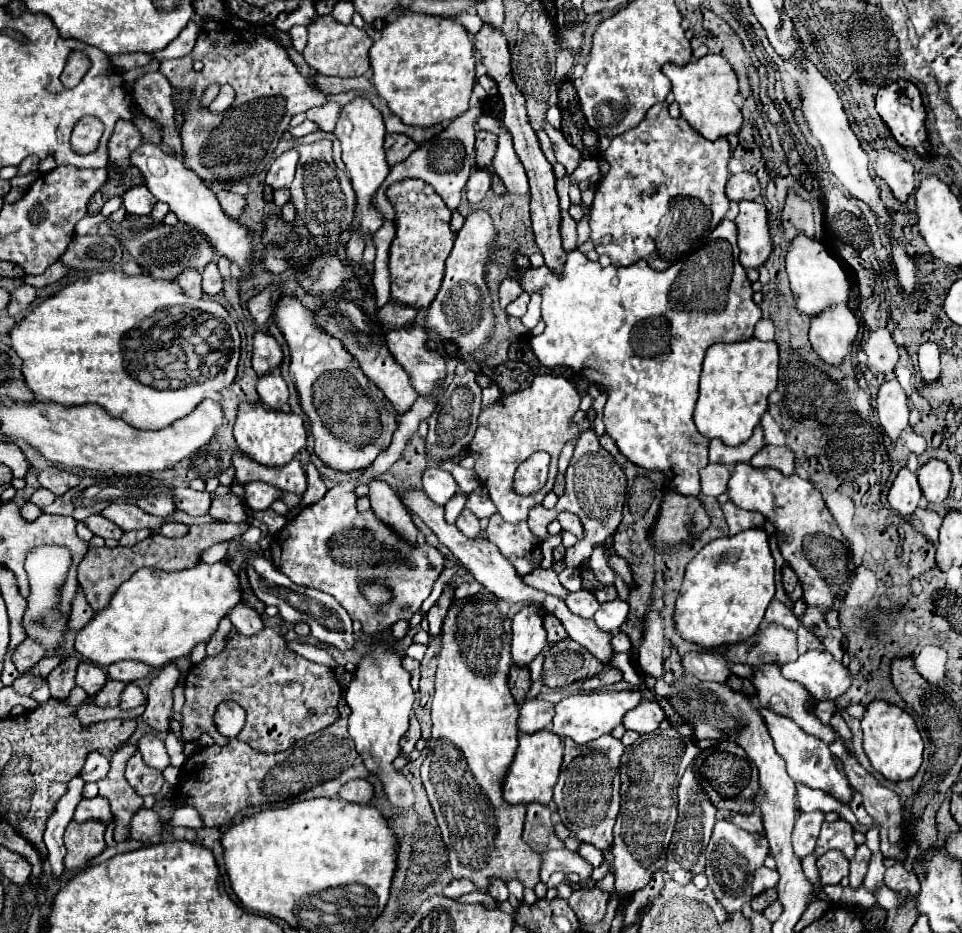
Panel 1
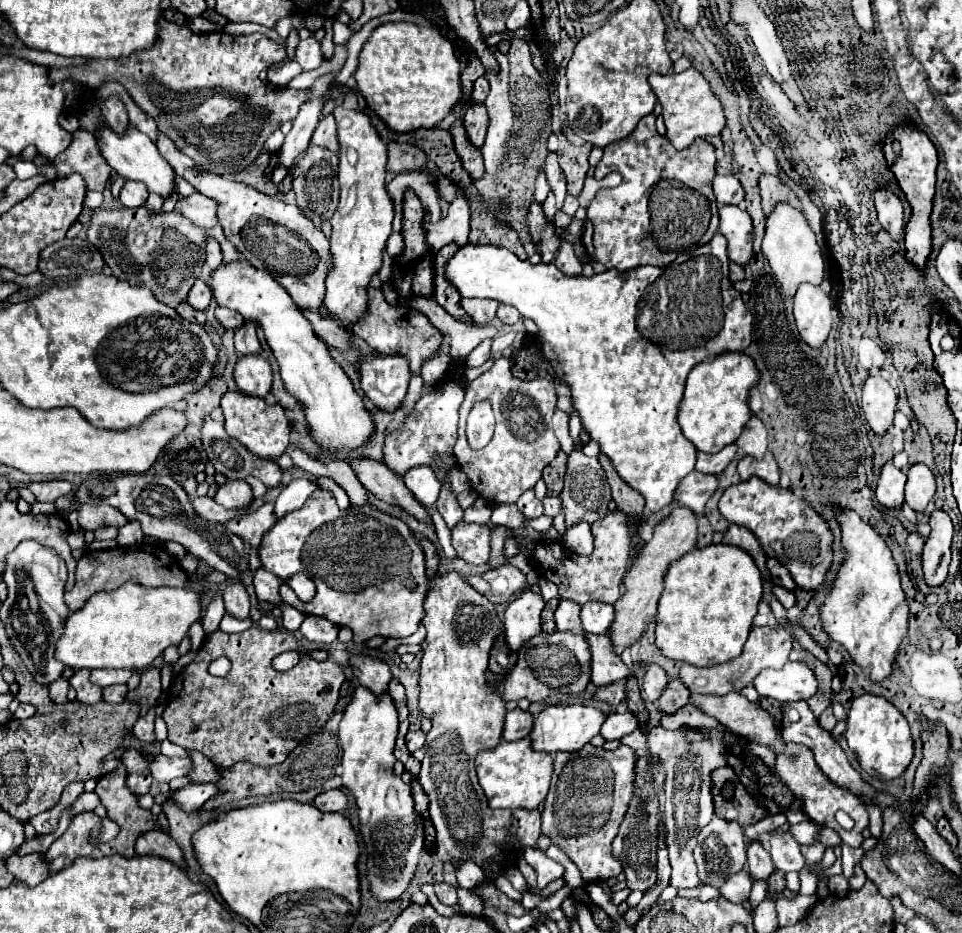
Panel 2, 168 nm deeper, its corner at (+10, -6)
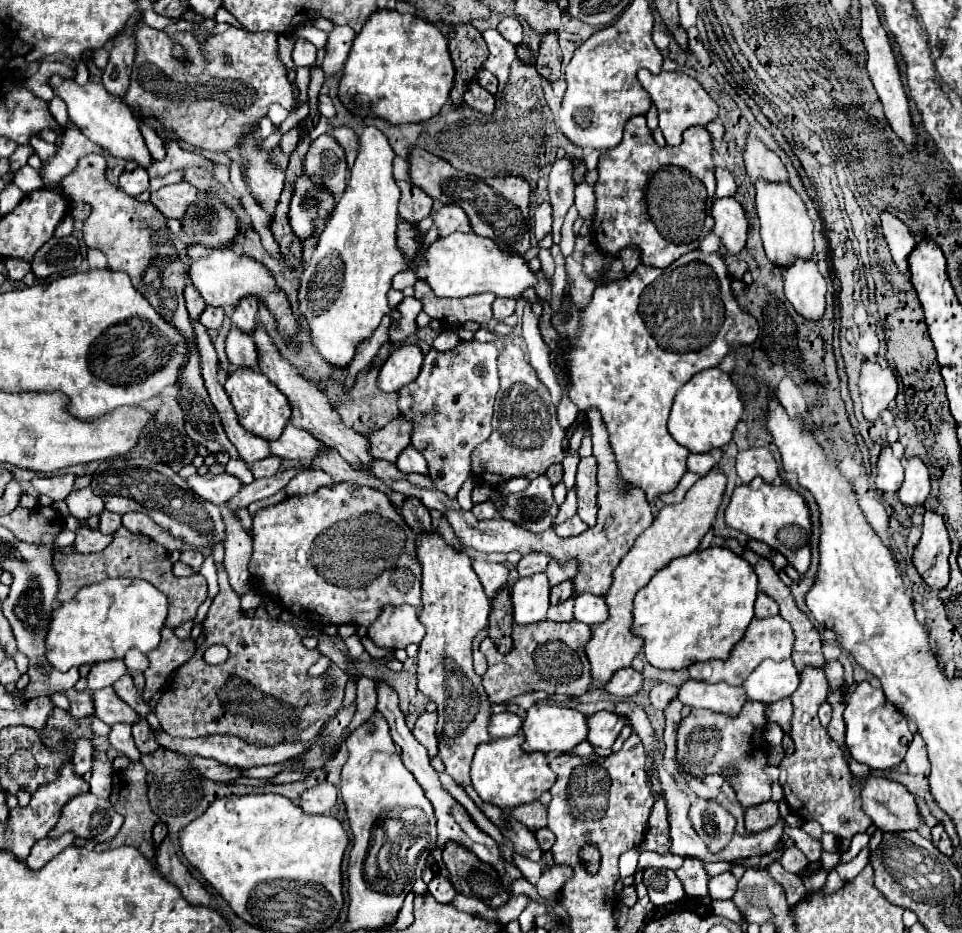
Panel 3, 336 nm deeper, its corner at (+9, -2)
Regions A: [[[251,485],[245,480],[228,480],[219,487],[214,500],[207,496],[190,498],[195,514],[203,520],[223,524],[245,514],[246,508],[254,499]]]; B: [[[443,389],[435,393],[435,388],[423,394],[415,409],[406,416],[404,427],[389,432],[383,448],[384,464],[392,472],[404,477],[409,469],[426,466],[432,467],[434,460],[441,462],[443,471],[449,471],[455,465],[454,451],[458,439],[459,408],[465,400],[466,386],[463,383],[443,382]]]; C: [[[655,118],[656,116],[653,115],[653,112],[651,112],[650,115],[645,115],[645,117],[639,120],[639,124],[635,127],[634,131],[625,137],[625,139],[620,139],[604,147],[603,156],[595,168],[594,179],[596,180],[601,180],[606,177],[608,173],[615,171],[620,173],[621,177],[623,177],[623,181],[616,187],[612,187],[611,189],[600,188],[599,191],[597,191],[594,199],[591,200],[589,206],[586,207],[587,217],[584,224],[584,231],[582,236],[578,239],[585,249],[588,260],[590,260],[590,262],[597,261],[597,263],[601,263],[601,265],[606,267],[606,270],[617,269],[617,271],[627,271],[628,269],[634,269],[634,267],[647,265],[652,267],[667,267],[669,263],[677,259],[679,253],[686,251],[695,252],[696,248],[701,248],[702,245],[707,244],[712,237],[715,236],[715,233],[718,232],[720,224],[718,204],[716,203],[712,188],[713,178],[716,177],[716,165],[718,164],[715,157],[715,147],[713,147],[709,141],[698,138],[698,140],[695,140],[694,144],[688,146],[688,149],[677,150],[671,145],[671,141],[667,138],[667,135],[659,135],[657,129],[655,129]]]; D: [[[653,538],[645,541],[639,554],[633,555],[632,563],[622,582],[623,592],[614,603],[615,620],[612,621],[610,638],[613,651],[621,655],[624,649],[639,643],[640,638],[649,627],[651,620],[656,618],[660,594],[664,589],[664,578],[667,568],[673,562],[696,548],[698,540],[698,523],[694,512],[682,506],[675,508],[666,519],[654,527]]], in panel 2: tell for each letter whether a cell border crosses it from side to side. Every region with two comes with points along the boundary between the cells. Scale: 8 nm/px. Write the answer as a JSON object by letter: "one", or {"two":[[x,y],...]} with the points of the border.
{"A":{"two":[[214,500],[226,508],[245,509]]},"B":"one","C":"one","D":"one"}

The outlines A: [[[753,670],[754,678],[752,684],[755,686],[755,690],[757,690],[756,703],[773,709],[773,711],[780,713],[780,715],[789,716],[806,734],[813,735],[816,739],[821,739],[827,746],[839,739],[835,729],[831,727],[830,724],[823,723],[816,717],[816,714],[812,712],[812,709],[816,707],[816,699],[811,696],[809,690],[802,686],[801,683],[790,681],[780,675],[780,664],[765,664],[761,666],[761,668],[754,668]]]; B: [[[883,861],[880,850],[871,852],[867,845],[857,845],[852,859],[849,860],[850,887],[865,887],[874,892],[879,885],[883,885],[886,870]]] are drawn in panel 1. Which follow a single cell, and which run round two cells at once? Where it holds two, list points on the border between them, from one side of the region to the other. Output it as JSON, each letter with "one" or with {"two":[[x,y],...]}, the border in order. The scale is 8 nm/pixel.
{"A":"one","B":{"two":[[872,852],[868,859],[862,886]]}}

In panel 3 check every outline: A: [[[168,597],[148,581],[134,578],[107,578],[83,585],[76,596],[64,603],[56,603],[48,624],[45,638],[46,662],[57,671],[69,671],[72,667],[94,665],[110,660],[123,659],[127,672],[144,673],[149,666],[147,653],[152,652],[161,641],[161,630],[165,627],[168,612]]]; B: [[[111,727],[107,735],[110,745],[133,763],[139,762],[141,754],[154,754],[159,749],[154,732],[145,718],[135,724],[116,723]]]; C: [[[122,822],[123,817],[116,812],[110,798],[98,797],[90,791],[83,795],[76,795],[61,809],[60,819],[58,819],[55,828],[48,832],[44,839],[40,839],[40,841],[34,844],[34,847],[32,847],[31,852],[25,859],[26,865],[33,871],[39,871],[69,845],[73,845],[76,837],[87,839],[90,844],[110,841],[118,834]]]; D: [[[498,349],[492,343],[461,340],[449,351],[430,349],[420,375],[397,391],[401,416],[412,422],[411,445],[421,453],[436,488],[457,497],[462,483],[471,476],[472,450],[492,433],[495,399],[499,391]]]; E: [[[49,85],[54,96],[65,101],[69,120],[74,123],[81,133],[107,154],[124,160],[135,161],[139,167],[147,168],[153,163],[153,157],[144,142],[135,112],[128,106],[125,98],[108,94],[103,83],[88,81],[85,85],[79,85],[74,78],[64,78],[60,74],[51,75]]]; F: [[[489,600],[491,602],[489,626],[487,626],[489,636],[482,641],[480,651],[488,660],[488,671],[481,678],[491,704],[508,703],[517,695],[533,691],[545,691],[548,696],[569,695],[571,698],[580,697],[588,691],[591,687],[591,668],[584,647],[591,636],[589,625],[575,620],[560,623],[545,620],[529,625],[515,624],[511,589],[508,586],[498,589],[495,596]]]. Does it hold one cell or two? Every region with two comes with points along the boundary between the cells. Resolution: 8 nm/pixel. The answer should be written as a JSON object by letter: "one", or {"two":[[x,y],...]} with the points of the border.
{"A":{"two":[[146,654],[133,646],[123,658]]},"B":{"two":[[131,724],[131,737],[140,754]]},"C":{"two":[[47,836],[58,837],[66,831],[71,831],[76,836]]},"D":"one","E":"one","F":{"two":[[514,623],[510,634],[511,645],[507,652],[503,653],[500,651],[488,636]]}}

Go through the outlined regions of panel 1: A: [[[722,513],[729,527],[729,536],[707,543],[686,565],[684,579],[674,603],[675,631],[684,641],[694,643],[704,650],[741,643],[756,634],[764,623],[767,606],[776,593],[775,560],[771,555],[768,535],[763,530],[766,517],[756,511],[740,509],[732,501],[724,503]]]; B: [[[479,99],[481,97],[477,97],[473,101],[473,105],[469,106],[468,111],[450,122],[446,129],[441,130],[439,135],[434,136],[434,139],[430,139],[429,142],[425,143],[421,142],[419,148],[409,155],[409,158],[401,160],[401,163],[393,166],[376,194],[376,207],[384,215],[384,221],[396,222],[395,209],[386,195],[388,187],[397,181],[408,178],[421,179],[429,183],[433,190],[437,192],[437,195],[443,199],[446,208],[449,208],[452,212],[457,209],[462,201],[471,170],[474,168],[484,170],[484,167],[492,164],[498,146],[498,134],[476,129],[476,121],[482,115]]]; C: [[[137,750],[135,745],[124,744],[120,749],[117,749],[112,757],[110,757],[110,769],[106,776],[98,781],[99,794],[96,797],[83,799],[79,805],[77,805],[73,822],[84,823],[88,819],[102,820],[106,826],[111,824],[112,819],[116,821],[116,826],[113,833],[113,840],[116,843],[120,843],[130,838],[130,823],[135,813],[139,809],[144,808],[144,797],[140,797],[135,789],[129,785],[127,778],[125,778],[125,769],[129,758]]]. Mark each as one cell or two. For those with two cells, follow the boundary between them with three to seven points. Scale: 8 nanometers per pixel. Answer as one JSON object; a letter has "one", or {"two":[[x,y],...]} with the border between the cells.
{"A":{"two":[[762,530],[759,527],[752,527],[729,536]]},"B":{"two":[[477,130],[474,142],[476,167]]},"C":{"two":[[98,795],[103,796],[108,801],[113,818]]}}

